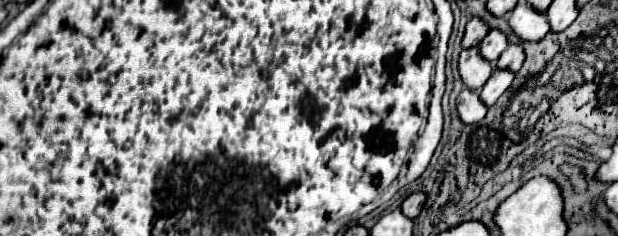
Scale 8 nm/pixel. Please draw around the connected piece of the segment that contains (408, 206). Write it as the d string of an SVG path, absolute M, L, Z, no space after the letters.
M415 192L415 194L411 194L411 196L401 204L403 214L409 216L409 218L417 218L419 212L421 212L421 208L423 208L423 204L425 204L425 200L427 200L427 196L425 196L423 192Z

